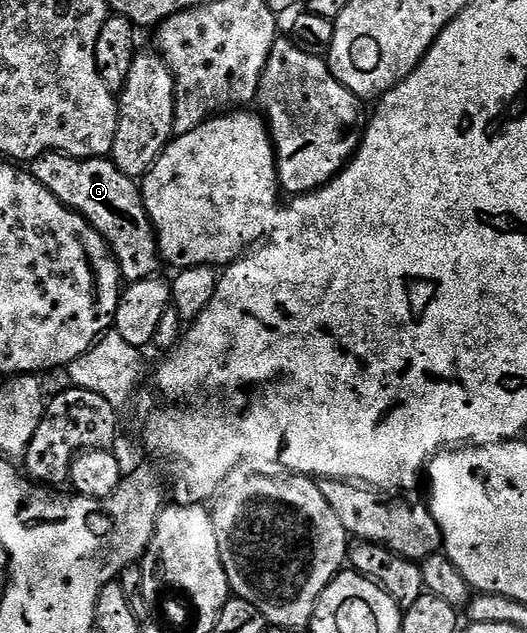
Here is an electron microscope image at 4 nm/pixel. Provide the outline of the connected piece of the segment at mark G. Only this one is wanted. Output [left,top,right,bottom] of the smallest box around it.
[29,151,161,283]

